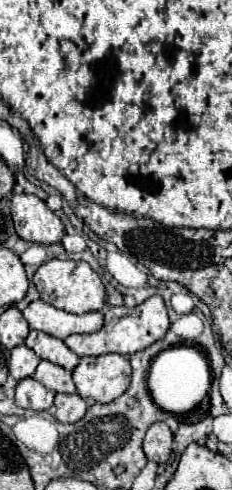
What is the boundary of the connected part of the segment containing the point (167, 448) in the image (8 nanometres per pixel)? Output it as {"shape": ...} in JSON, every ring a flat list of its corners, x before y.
{"shape":[[164,421,154,423,144,437,144,453,148,459,164,465,172,453,172,431]]}

